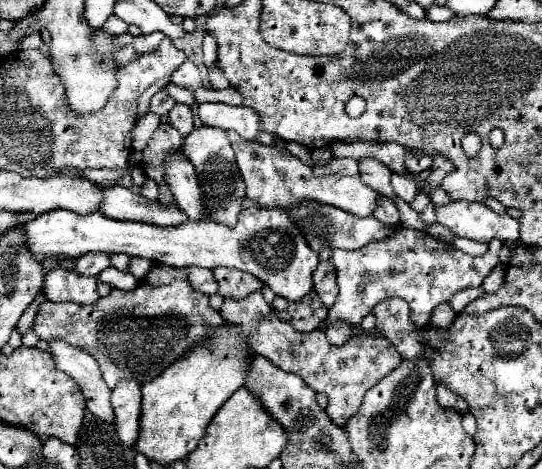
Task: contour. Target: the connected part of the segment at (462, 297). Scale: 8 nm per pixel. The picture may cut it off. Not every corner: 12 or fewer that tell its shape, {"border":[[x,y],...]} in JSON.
{"border":[[482,287],[464,289],[450,299],[456,313],[484,295]]}

